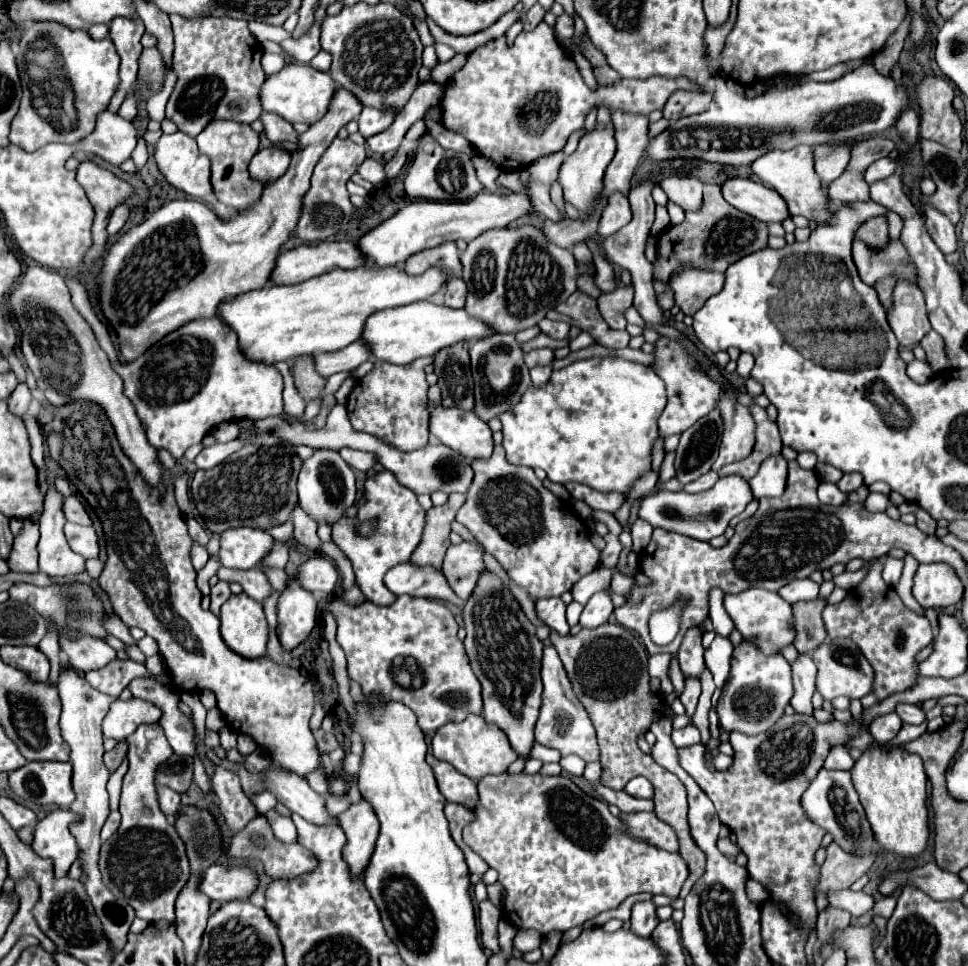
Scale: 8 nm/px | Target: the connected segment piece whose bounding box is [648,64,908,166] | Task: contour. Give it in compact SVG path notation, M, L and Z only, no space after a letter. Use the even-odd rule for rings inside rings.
M862 64L834 82L804 82L792 88L770 88L756 98L744 98L744 86L728 76L714 78L716 92L710 110L686 116L670 124L666 132L648 146L648 158L700 158L730 166L752 164L768 150L790 150L798 144L818 146L836 140L850 140L876 134L894 126L902 110L908 108L906 90L888 76L876 72L872 64Z

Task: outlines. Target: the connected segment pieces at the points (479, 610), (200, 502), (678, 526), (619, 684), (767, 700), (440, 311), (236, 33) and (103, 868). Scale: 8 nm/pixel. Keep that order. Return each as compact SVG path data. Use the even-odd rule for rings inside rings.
M490 570L480 572L476 588L466 600L462 614L466 628L466 654L482 684L482 716L506 732L512 748L516 748L520 756L528 756L534 744L534 724L542 696L540 660L544 646L536 638L536 628L522 612L512 590Z
M240 420L238 426L244 446L212 470L196 470L190 484L192 502L204 526L218 536L228 528L252 526L268 530L278 526L290 518L298 502L296 480L302 468L302 458L298 458L296 448L278 438L274 430L254 430L254 420Z
M738 474L732 476L724 476L718 478L718 482L704 492L698 494L688 494L684 490L680 492L658 492L652 496L646 496L640 504L638 516L646 522L650 522L654 528L664 528L668 532L676 532L676 534L684 534L696 540L712 540L716 536L722 536L724 530L728 528L728 522L738 516L748 502L752 502L752 490L748 480L744 480ZM668 512L672 512L674 516L668 516Z
M602 624L598 628L584 628L576 636L560 636L556 630L550 630L550 642L558 650L564 670L572 682L576 698L586 708L600 744L600 762L602 776L600 784L612 790L622 790L632 778L644 776L654 786L654 804L656 816L670 824L678 836L678 852L684 856L690 868L690 876L680 890L680 898L692 890L694 882L704 874L706 854L698 848L694 838L690 836L690 826L686 820L686 788L684 784L672 776L668 770L660 768L652 756L644 754L638 748L638 736L648 732L652 722L666 716L664 698L650 688L648 676L648 652L640 638L620 624Z
M742 640L738 646L734 646L732 670L716 704L720 726L728 732L738 730L748 736L768 730L784 714L784 706L792 698L794 690L790 676L790 664L782 654L766 656L754 642Z
M412 302L372 314L362 330L362 342L370 348L374 360L390 364L410 364L416 358L434 356L444 346L452 346L460 340L484 338L488 334L492 334L488 326L468 316L464 310L454 310L434 302Z
M170 14L170 22L176 46L172 70L178 82L166 104L166 118L188 136L198 136L212 120L234 120L244 124L258 120L262 114L258 90L266 76L260 66L264 50L248 30L248 22L230 16L184 18L180 14Z
M160 724L140 726L126 738L128 742L128 772L122 780L120 814L122 824L118 832L106 840L100 848L98 868L104 886L116 896L132 904L138 918L146 922L174 920L174 902L180 888L190 876L190 866L184 850L184 842L168 824L160 810L156 796L156 770L174 752L168 744Z

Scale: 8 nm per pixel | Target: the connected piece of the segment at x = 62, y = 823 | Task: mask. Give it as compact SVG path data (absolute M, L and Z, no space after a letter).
M58 808L42 818L34 828L34 852L42 858L54 860L56 876L68 872L70 864L78 858L78 844L70 832L70 824L80 818L66 808Z

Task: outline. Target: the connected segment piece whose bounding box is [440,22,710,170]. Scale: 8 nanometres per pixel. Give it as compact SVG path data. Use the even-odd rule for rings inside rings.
M542 22L532 32L520 32L514 42L506 42L506 38L496 38L486 42L484 46L476 48L468 54L466 64L446 82L446 94L442 100L442 124L462 134L472 148L498 164L502 170L520 170L526 168L532 160L540 156L548 156L554 152L560 152L568 140L568 136L576 130L580 130L586 122L586 116L592 112L592 108L606 106L610 112L626 112L626 114L642 114L648 116L652 110L662 110L668 96L674 90L708 90L710 86L696 86L690 80L684 78L648 78L648 80L626 80L620 78L612 86L598 86L596 90L590 90L580 74L580 68L576 62L568 56L566 48L556 40L554 30ZM540 116L552 116L550 124L540 132L538 118Z

